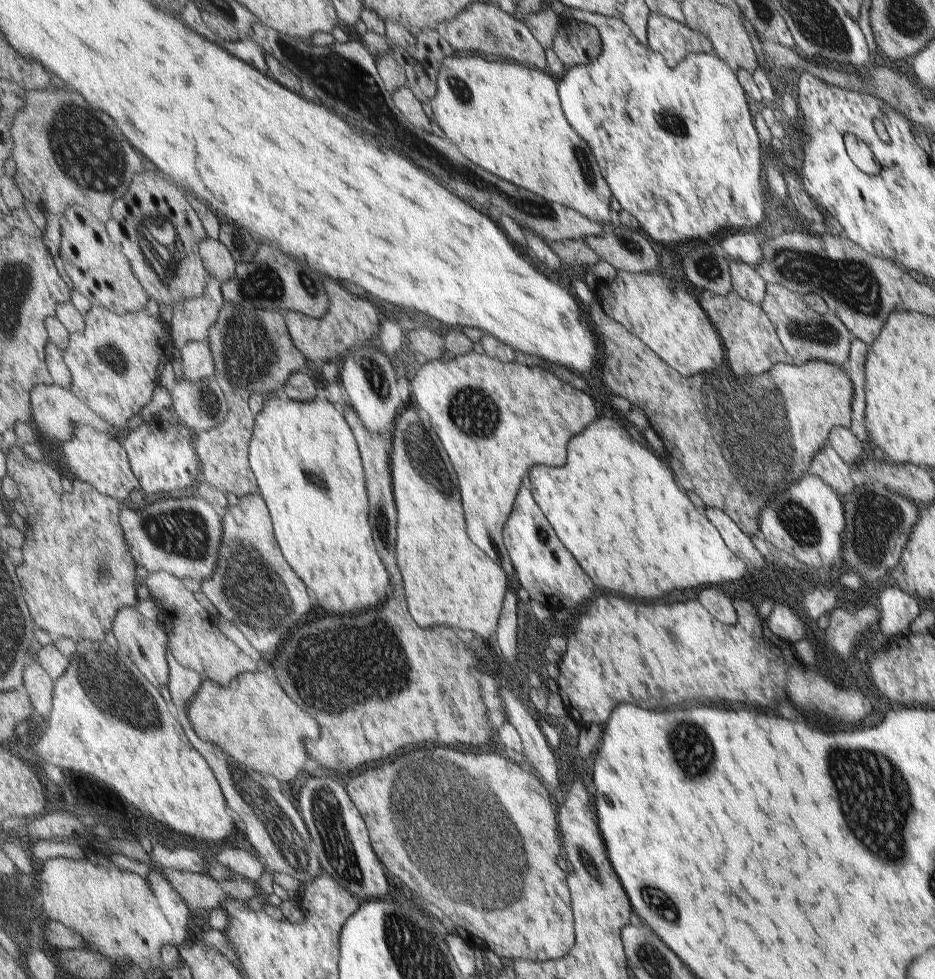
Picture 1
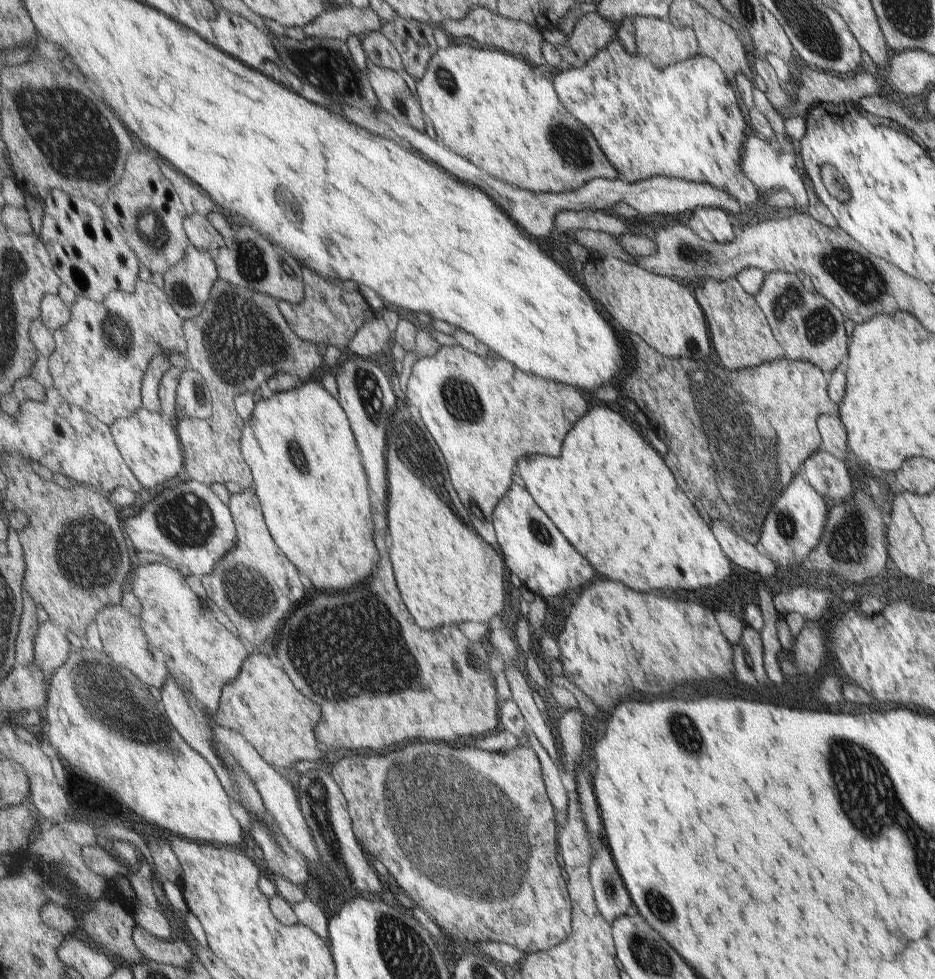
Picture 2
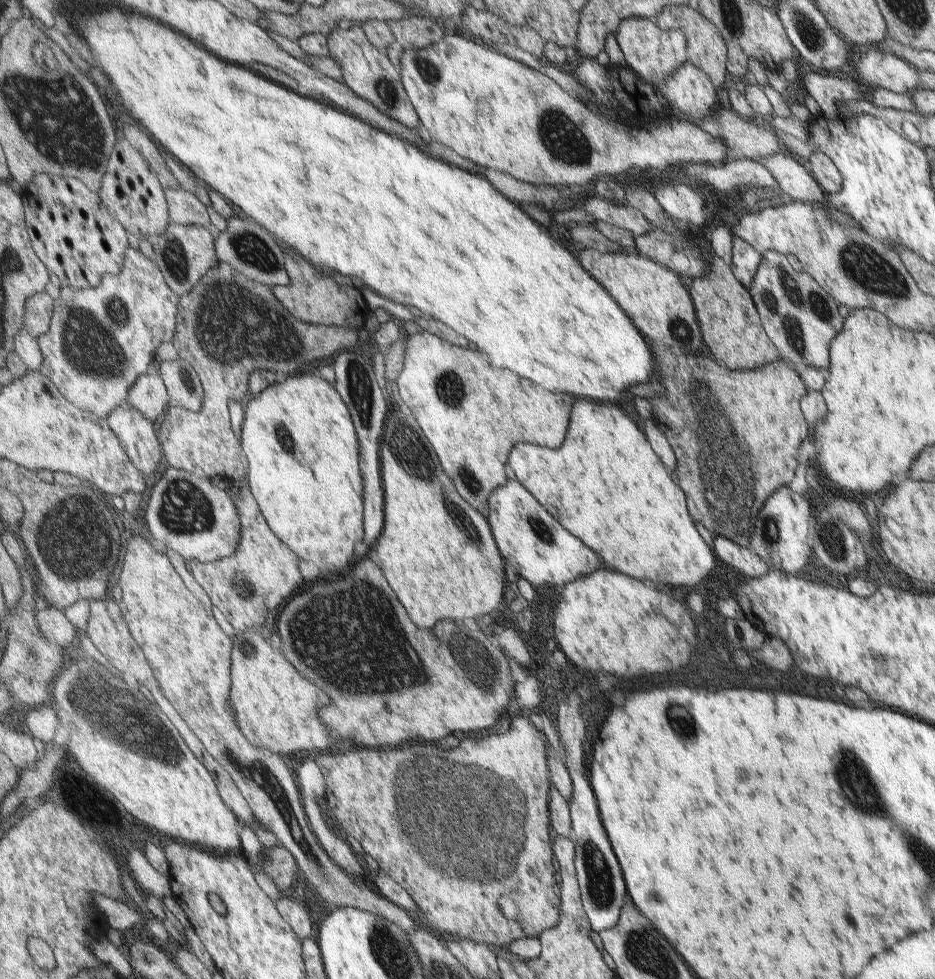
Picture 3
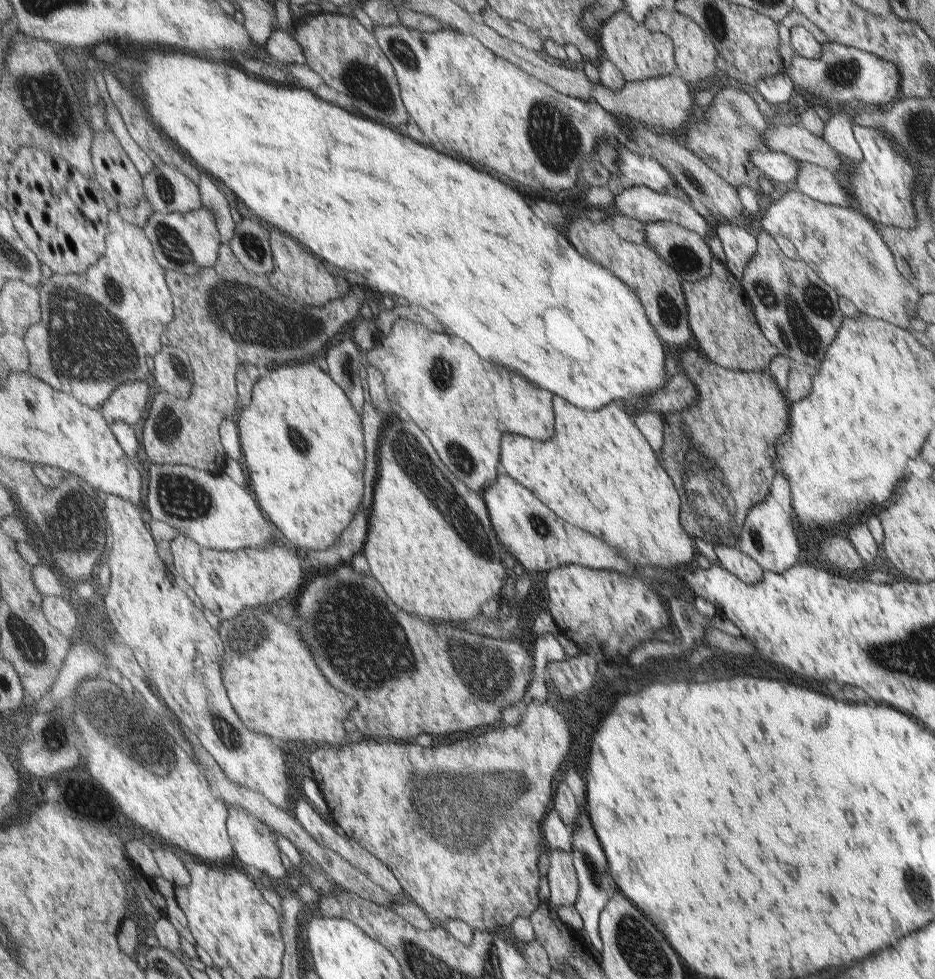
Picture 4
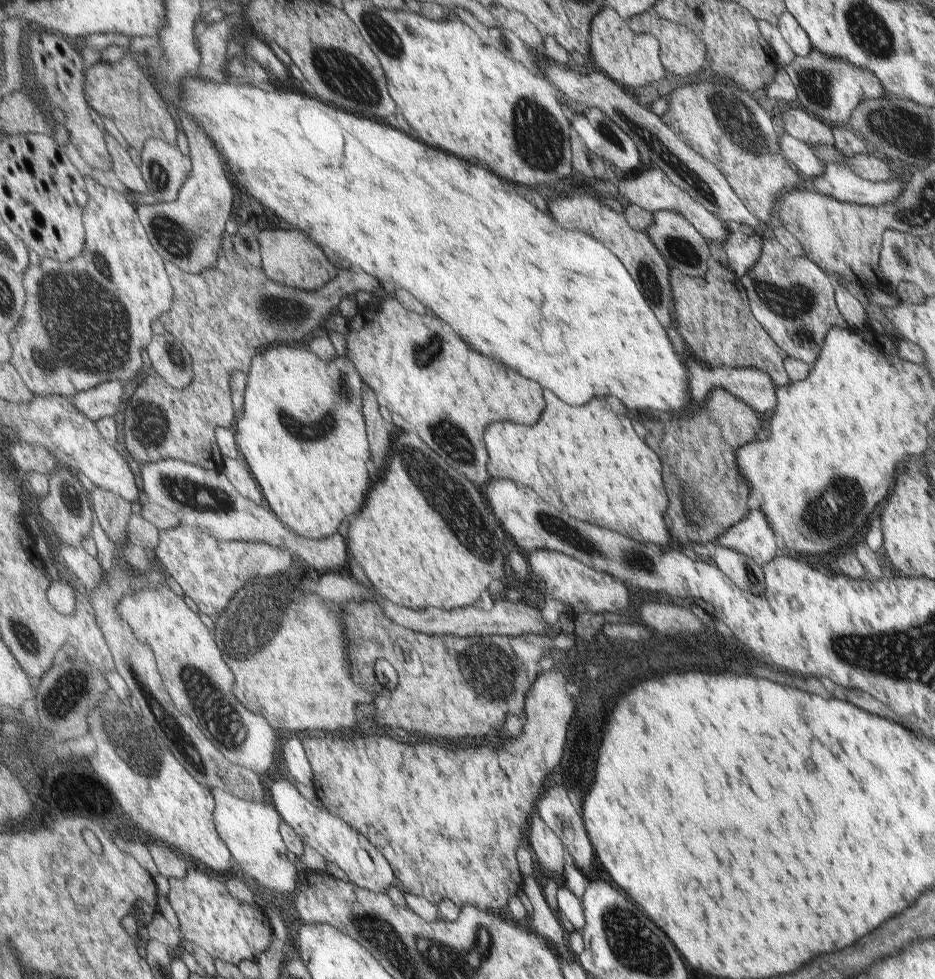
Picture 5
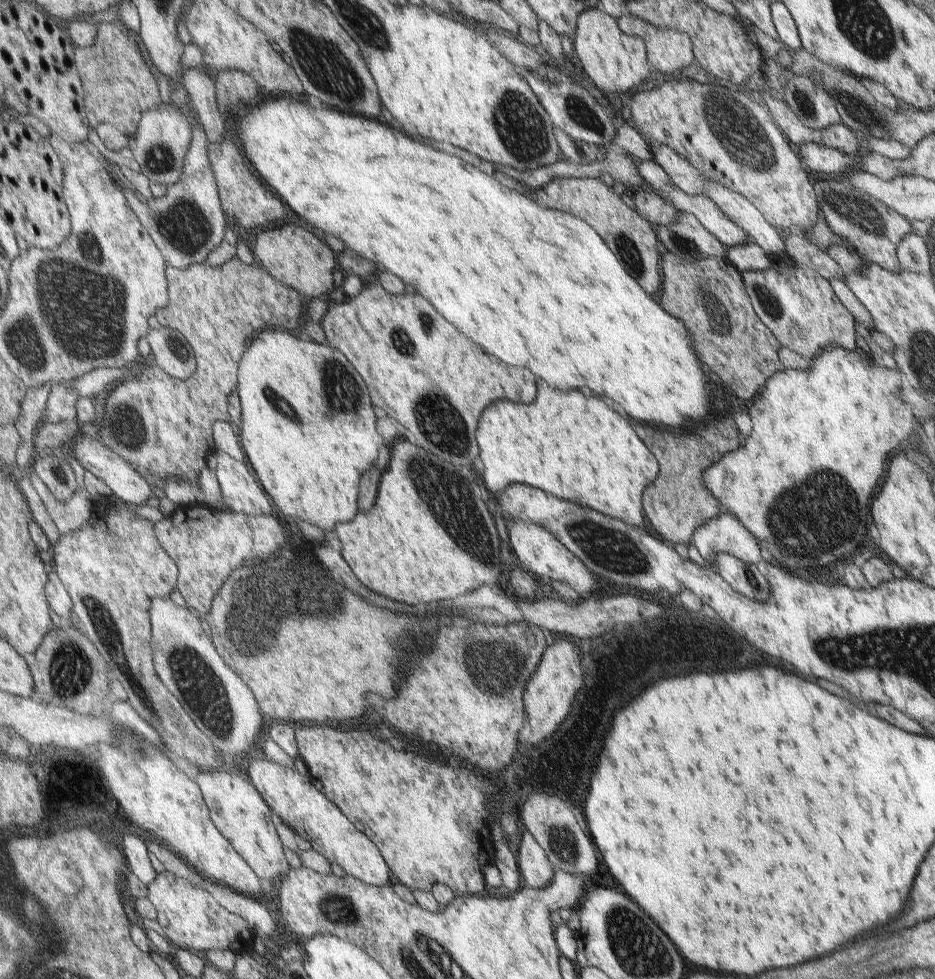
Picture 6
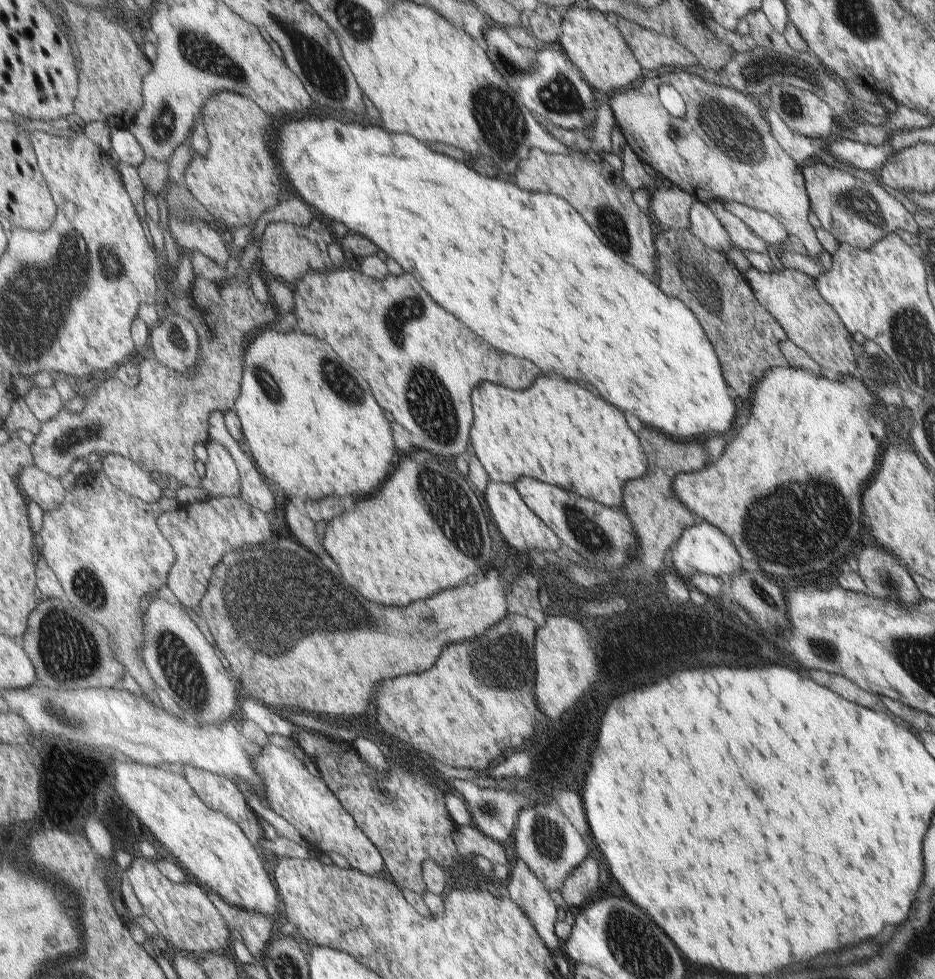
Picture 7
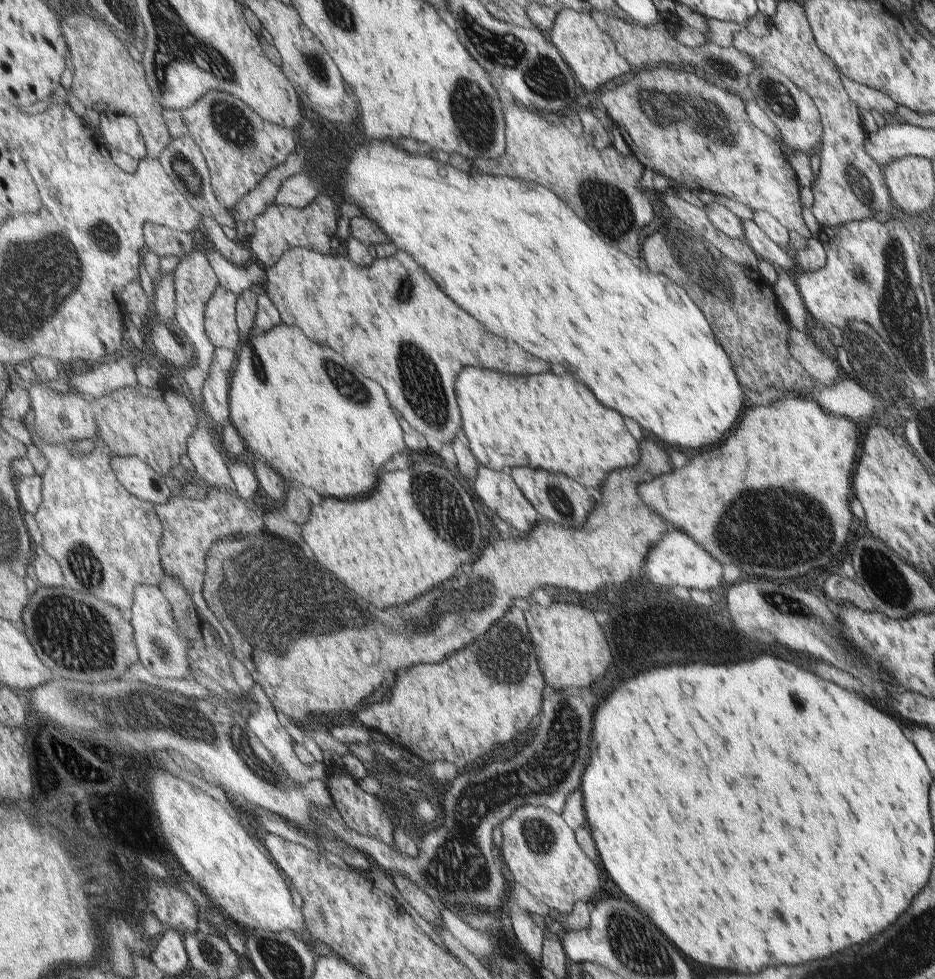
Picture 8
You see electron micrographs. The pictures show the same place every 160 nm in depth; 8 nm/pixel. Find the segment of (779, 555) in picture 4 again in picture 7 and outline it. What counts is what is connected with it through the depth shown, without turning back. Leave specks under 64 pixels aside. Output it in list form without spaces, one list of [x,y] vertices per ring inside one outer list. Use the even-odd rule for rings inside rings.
[[[698,520],[694,525],[686,527],[671,548],[671,560],[675,573],[687,578],[690,572],[702,572],[713,578],[729,579],[741,568],[742,555],[732,540],[722,530],[707,521]]]

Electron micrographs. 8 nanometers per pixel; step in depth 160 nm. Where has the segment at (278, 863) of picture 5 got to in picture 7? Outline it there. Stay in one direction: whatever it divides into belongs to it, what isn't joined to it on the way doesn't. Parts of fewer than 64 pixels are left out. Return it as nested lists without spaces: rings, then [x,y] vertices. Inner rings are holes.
[[[183,766],[183,773],[207,806],[234,820],[249,840],[263,849],[262,844],[267,838],[261,819],[249,807],[247,798],[231,777],[192,766]]]

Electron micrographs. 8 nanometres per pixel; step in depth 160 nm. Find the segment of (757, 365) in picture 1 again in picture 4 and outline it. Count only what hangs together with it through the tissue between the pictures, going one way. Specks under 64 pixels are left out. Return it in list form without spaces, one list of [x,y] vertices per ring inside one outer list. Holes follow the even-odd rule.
[[[712,257],[709,276],[695,282],[683,281],[682,287],[691,330],[712,362],[727,370],[763,371],[780,355],[760,332],[743,287],[727,270],[723,259]]]

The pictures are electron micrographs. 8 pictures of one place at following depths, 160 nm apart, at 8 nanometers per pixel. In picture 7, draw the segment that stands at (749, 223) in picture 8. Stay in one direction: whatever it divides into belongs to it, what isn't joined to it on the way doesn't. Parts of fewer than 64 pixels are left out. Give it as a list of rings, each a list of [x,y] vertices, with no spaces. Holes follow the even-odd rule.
[[[708,201],[704,205],[706,209],[717,219],[725,229],[733,248],[741,251],[753,251],[756,253],[770,253],[770,250],[749,227],[723,207],[720,201]]]

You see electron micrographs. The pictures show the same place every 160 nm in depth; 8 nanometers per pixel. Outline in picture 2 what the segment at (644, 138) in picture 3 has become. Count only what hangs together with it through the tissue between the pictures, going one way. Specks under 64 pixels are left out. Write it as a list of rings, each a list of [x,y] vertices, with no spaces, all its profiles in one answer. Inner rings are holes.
[[[460,43],[441,48],[431,58],[425,76],[416,80],[416,91],[423,112],[437,130],[437,138],[453,152],[509,184],[537,193],[566,192],[581,188],[593,178],[619,179],[619,172],[599,150],[587,128],[561,104],[553,77],[554,73],[548,69],[536,68],[521,57]],[[748,135],[746,146],[743,146],[743,157],[739,158],[739,170],[750,179],[751,182],[759,188],[760,193],[767,193],[771,190],[783,190],[790,194],[795,202],[803,203],[805,201],[805,188],[801,181],[801,170],[796,163],[794,152],[776,153],[769,146],[767,138],[757,138],[757,136]]]

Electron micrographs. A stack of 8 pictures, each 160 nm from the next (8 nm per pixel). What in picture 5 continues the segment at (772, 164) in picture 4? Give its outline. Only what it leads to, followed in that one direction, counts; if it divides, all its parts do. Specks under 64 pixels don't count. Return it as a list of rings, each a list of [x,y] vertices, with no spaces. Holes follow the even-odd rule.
[[[785,132],[781,138],[781,154],[787,163],[799,171],[799,174],[809,178],[817,176],[825,166],[807,144]]]

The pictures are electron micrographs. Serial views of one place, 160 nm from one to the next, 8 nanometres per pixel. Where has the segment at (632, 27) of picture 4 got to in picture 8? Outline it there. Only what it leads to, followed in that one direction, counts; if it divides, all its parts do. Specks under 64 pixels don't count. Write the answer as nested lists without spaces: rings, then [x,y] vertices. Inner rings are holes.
[[[565,6],[565,8],[558,10],[554,26],[552,29],[548,29],[547,32],[563,58],[566,59],[567,64],[571,67],[574,79],[590,93],[595,88],[599,88],[601,84],[605,84],[613,78],[619,78],[619,76],[623,76],[631,70],[629,64],[618,53],[614,39],[597,25],[593,14],[576,11]]]

